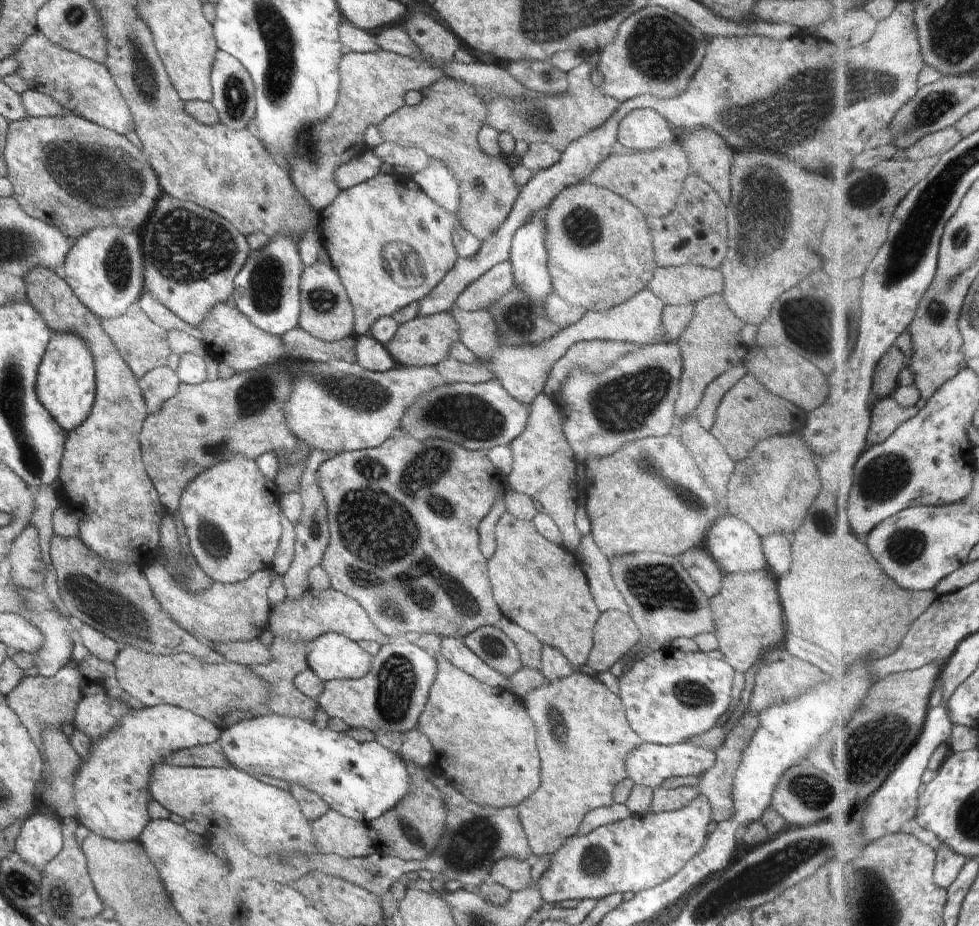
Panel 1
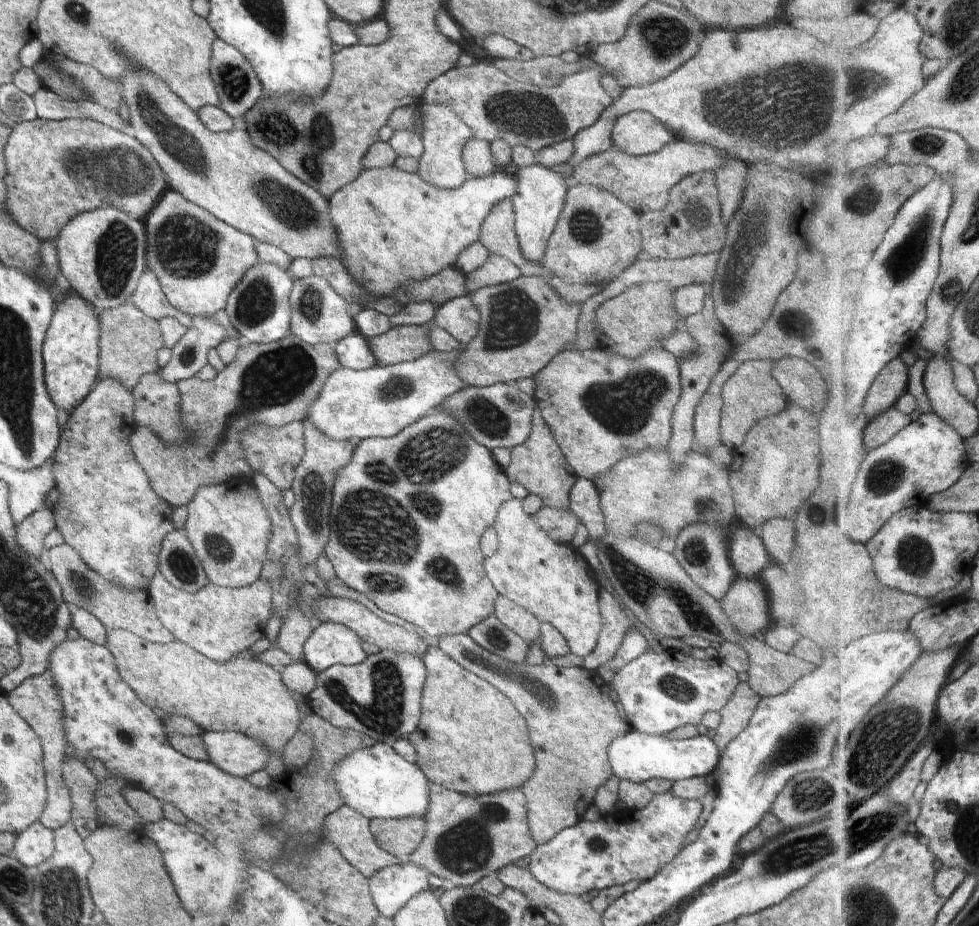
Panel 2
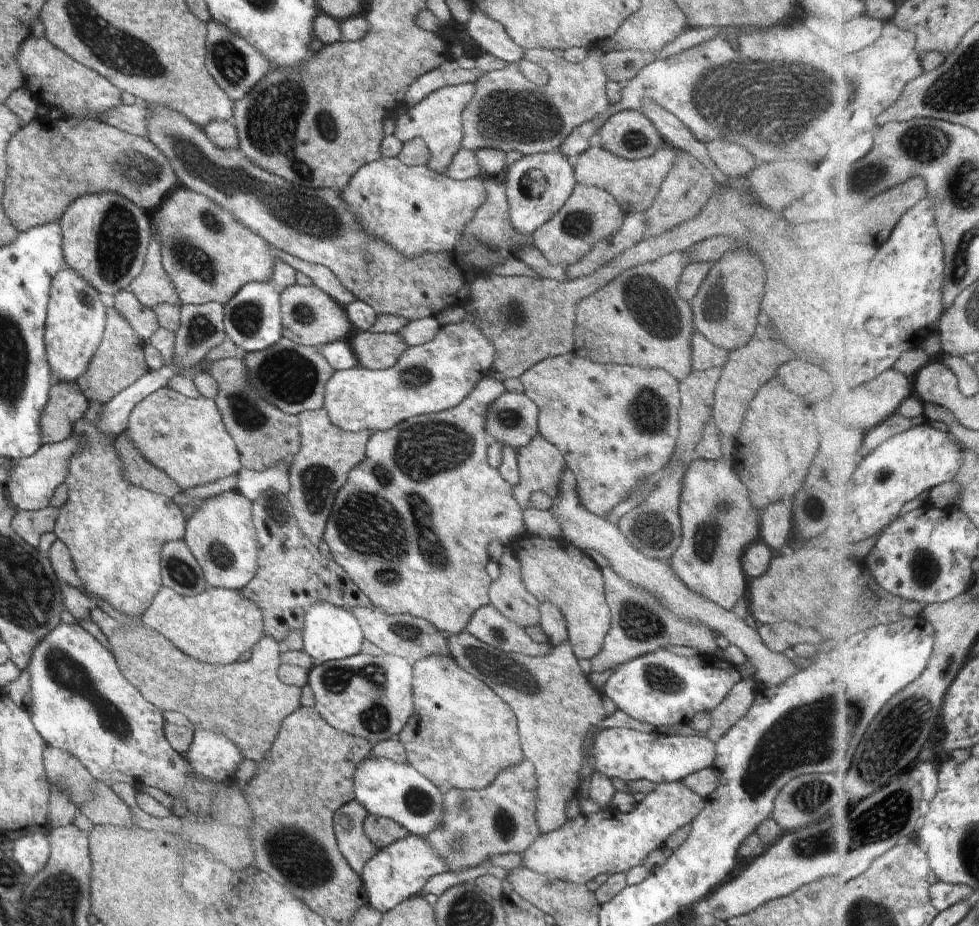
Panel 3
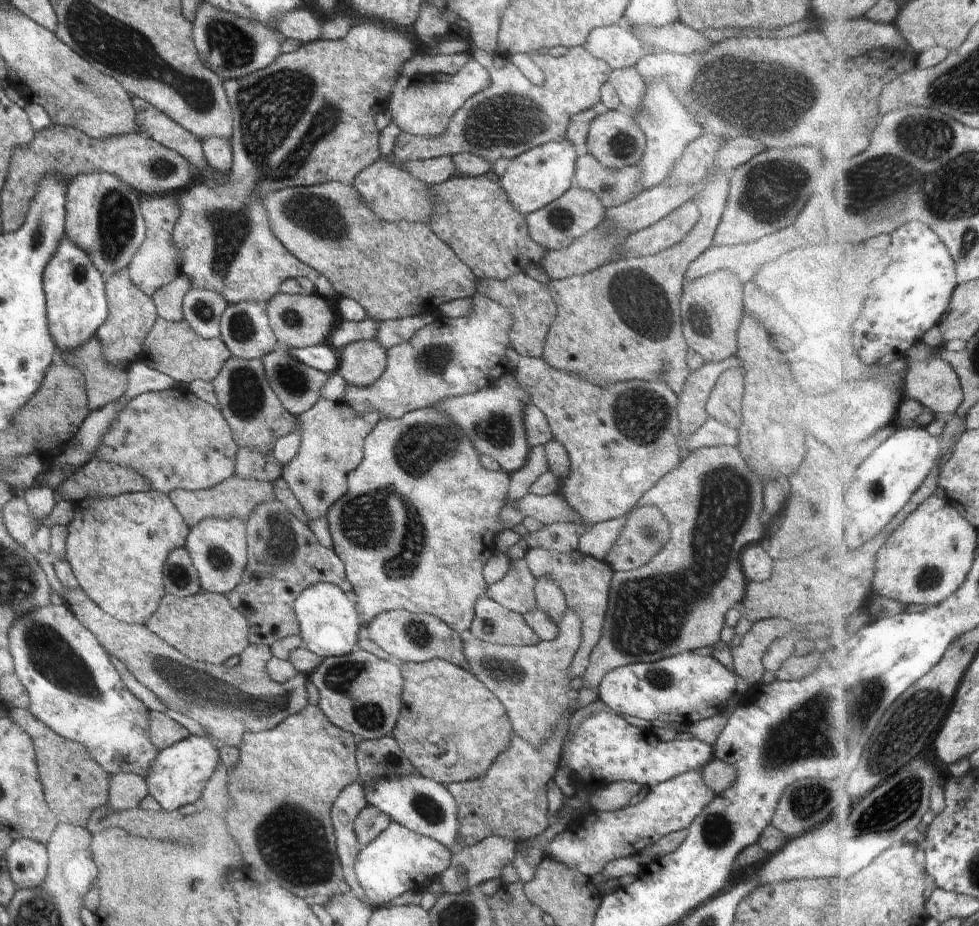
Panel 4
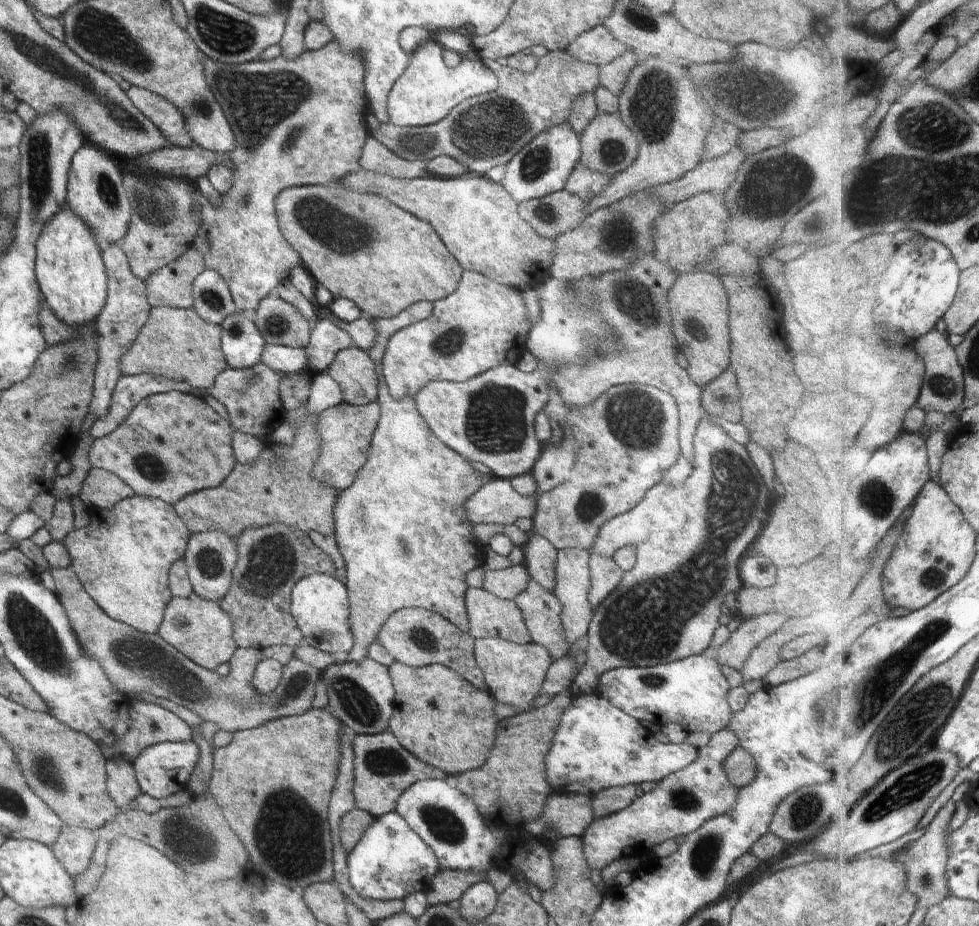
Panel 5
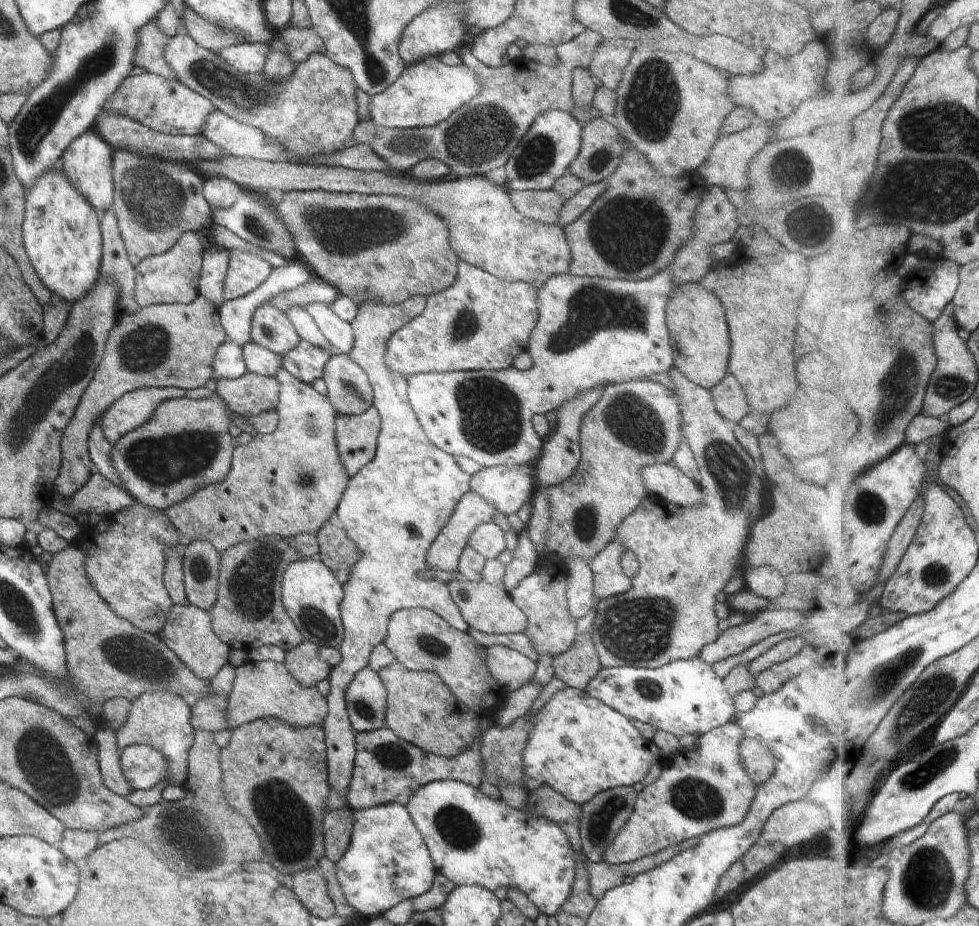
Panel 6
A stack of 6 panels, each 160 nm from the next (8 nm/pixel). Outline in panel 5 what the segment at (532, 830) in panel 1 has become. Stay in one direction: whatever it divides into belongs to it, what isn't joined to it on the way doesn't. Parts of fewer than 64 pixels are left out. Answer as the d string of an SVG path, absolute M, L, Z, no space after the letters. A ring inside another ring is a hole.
M567 548L557 551L555 579L556 588L553 592L562 603L561 621L566 642L571 647L576 640L580 640L582 636L586 636L590 621L593 617L593 608L588 602L588 593L591 585L590 569L589 569L590 552L577 549ZM502 638L475 639L474 656L484 673L487 690L498 702L516 706L521 713L534 710L532 702L540 695L546 671L553 663L549 650L538 643L521 645Z

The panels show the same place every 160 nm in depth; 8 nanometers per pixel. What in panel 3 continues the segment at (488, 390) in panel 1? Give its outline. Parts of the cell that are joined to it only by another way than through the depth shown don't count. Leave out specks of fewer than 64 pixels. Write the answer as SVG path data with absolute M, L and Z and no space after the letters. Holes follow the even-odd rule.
M504 391L487 406L485 427L501 445L525 447L539 432L539 410L525 393Z

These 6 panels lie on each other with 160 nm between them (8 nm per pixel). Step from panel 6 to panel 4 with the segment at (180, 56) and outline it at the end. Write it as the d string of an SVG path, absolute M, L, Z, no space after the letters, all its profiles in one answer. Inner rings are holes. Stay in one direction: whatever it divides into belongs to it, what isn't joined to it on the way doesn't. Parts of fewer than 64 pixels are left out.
M360 22L353 26L351 31L340 40L318 39L309 43L303 43L298 50L291 53L281 53L279 57L266 68L252 72L252 74L243 76L241 79L230 79L223 82L227 101L232 109L233 131L229 138L233 148L233 165L230 170L231 181L223 187L211 189L204 183L196 184L188 190L183 189L176 194L175 203L179 208L179 217L173 228L173 245L179 250L179 272L187 276L193 286L192 289L206 289L220 293L229 303L236 304L240 301L262 301L267 303L275 294L279 293L279 286L283 280L296 279L298 276L306 276L308 280L316 287L317 292L325 299L339 298L333 284L322 276L321 272L315 271L311 266L300 262L287 248L270 232L268 215L263 207L262 199L272 191L277 191L286 187L309 187L312 185L321 185L330 181L339 182L346 186L353 186L355 176L366 167L369 167L374 161L377 161L383 154L379 149L379 132L374 122L376 113L382 112L391 99L394 85L402 76L402 67L410 58L417 54L426 54L422 44L417 45L416 39L408 36L404 32L398 32L398 28L388 26L386 23L376 24L376 22Z

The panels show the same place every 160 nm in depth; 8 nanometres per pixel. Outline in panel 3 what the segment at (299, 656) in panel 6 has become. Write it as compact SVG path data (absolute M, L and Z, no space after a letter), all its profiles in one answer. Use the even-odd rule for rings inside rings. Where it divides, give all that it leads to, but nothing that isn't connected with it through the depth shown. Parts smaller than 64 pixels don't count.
M97 606L91 610L91 621L96 623L105 634L121 673L142 693L142 696L145 696L147 701L158 710L174 710L175 713L183 714L193 724L194 730L212 731L227 736L237 744L244 758L256 764L266 760L272 743L278 736L282 721L301 707L301 688L285 685L278 678L277 670L282 663L279 659L279 642L268 635L264 635L256 643L249 660L215 665L193 659L154 629L144 625L127 627L120 624Z

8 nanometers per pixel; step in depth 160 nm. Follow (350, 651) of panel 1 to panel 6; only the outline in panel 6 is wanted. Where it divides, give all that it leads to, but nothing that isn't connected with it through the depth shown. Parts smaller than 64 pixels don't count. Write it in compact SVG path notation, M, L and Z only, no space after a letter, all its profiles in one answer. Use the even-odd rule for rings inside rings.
M316 556L304 558L292 563L283 571L281 599L304 641L317 644L318 648L332 647L339 650L344 638L339 609L343 599L343 588L334 573L320 559L316 560Z

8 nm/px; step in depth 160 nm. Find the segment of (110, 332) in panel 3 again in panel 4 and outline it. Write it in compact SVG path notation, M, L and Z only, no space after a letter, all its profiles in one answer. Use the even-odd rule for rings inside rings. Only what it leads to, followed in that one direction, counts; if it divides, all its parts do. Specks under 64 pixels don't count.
M98 337L72 352L61 351L61 357L66 365L76 367L85 376L90 411L118 401L125 393L133 362L107 363Z

